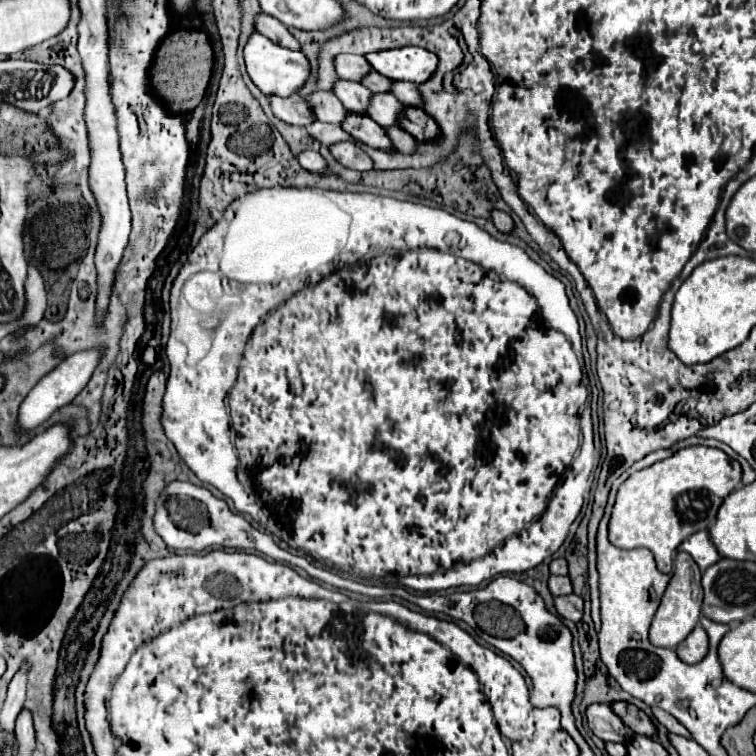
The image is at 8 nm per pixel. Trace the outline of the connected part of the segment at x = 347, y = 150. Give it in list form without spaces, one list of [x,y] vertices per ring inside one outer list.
[[[355,142],[331,144],[329,146],[329,152],[331,152],[331,156],[337,162],[341,162],[347,168],[353,168],[353,170],[369,170],[369,168],[373,168],[371,158]]]

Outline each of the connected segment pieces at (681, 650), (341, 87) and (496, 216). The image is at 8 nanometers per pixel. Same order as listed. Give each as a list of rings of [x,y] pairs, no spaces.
[[[697,624],[691,630],[691,636],[687,636],[687,640],[683,640],[683,644],[679,644],[679,648],[675,648],[675,652],[687,664],[695,664],[695,662],[703,660],[703,656],[707,654],[707,634],[705,634],[705,630]]]
[[[339,78],[339,80],[333,84],[333,94],[341,100],[341,104],[343,104],[347,110],[359,112],[359,114],[367,114],[367,104],[369,104],[371,92],[369,92],[363,84]]]
[[[491,210],[491,222],[495,224],[497,230],[501,232],[511,232],[513,230],[513,220],[509,214],[501,212],[501,210]]]

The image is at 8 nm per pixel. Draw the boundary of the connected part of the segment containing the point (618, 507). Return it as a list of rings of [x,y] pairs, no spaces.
[[[707,446],[681,448],[673,456],[631,474],[619,486],[617,498],[611,510],[611,518],[609,518],[609,540],[617,548],[625,548],[625,550],[649,548],[655,556],[657,568],[663,574],[671,574],[673,556],[677,552],[677,546],[687,536],[699,532],[701,528],[709,528],[709,524],[715,522],[715,516],[717,516],[717,510],[723,498],[729,492],[733,492],[739,482],[741,482],[741,466],[735,460],[731,460],[725,452],[721,452],[719,448],[707,448]]]

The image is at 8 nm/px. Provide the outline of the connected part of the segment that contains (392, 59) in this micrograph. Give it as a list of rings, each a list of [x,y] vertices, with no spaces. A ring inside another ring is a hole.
[[[403,46],[383,52],[371,52],[365,56],[373,70],[391,78],[421,84],[431,78],[437,66],[437,56],[419,46]]]

